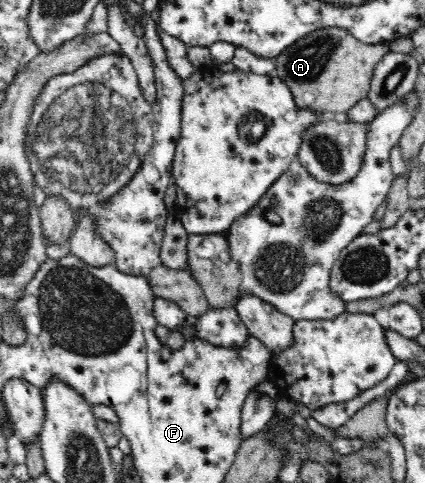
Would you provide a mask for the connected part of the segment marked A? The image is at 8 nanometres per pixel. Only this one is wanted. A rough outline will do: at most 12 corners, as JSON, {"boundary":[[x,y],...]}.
{"boundary":[[315,30],[275,59],[294,103],[340,118],[387,43]]}

